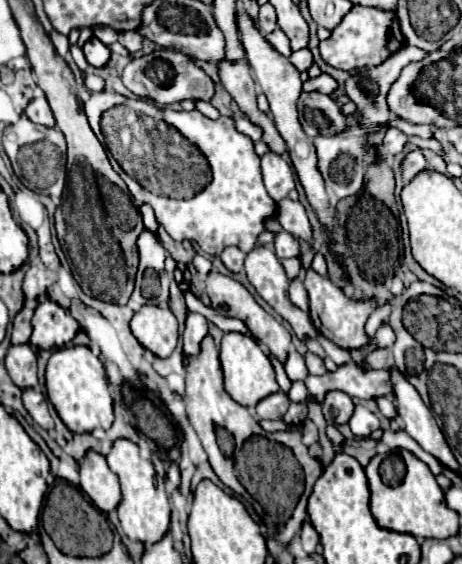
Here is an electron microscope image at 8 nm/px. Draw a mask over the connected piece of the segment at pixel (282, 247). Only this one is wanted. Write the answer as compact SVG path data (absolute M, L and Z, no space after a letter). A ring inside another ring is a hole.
M276 217L268 219L266 231L274 233L274 253L276 253L278 259L298 257L300 255L300 241L296 237L292 237L288 231L284 231Z

